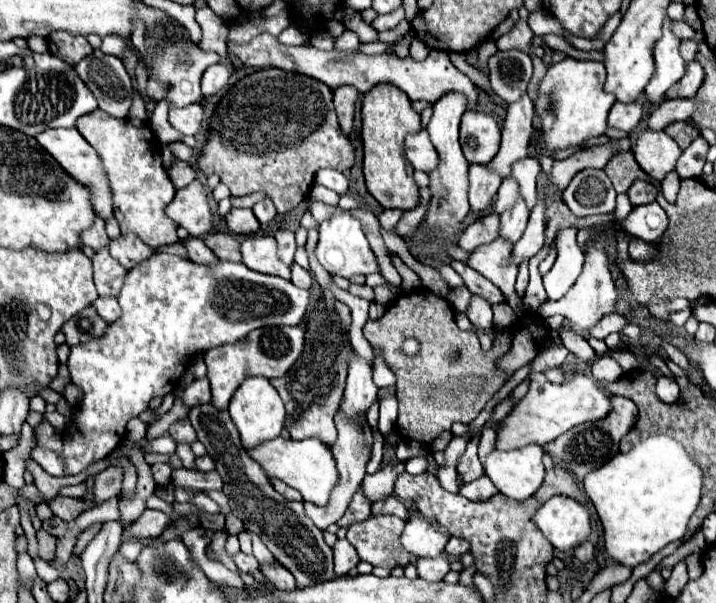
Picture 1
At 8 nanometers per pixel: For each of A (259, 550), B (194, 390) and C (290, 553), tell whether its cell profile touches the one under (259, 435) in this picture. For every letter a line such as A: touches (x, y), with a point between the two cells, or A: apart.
A: apart
B: apart
C: touches (236, 429)

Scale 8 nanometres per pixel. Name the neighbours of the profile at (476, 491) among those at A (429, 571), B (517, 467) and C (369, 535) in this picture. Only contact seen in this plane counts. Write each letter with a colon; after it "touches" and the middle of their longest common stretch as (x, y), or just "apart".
A: apart
B: touches (491, 481)
C: apart

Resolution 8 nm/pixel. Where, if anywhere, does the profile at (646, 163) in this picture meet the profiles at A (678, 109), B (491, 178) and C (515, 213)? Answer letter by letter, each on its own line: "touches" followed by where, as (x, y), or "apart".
A: touches (655, 129)
B: apart
C: apart

